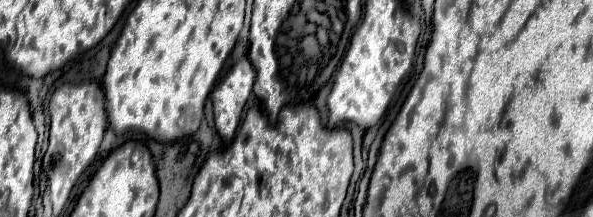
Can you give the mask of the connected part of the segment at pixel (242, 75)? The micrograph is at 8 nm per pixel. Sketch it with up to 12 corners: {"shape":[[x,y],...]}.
{"shape":[[239,59],[213,89],[215,129],[233,139],[255,69]]}

